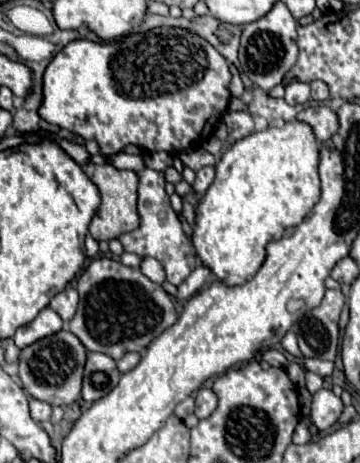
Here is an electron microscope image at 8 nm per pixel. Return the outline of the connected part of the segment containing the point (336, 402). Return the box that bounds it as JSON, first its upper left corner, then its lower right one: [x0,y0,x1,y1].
[311,390,343,432]

